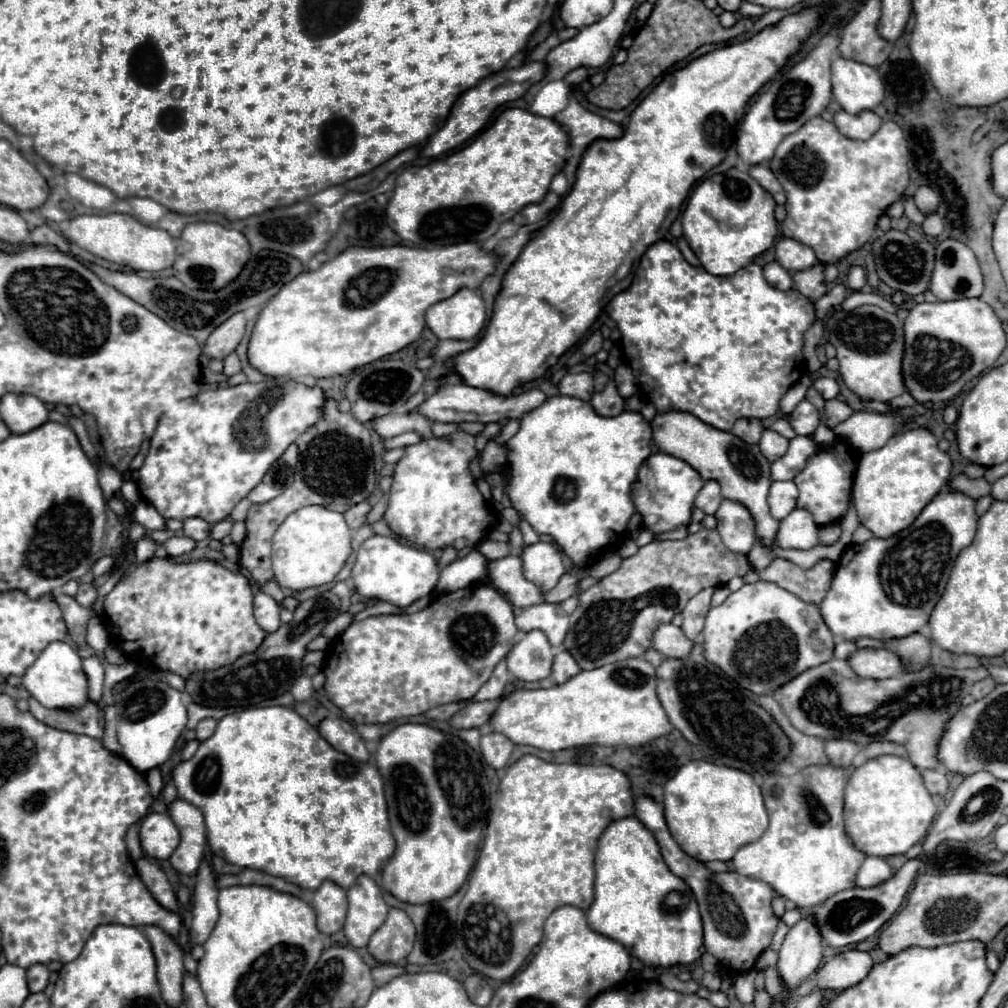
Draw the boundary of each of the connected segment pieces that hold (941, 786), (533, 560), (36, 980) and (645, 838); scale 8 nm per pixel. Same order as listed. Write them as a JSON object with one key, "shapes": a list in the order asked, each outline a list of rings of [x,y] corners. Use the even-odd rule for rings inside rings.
{"shapes":[[[[921,771],[921,777],[925,781],[925,787],[929,789],[929,793],[933,795],[945,795],[947,791],[947,777],[941,771]]],[[[539,541],[535,545],[525,547],[521,559],[525,579],[535,583],[543,593],[551,591],[565,573],[561,553],[551,543]]],[[[33,965],[27,969],[27,981],[29,981],[29,991],[39,993],[47,987],[49,983],[49,969],[45,965]]],[[[637,819],[613,821],[595,853],[595,901],[587,909],[593,931],[621,943],[651,967],[691,965],[701,957],[703,925],[691,889],[665,865],[651,831]]]]}

